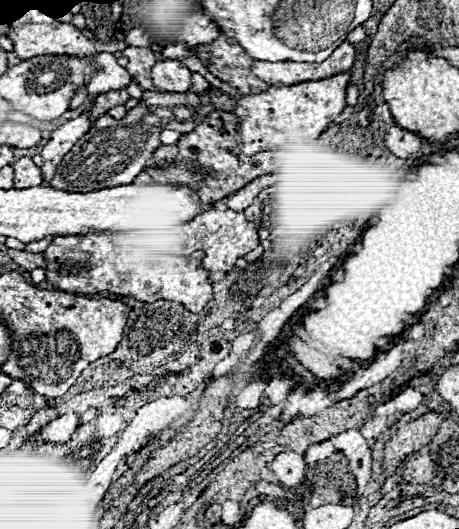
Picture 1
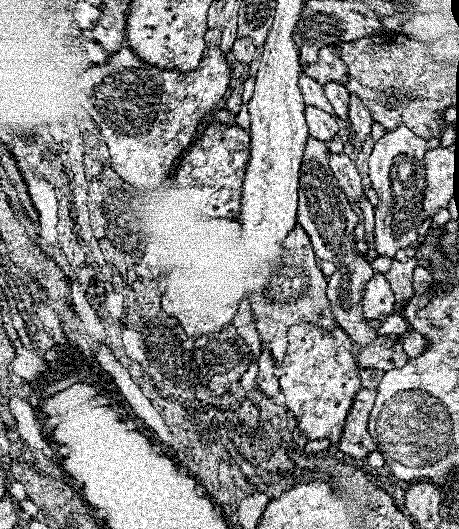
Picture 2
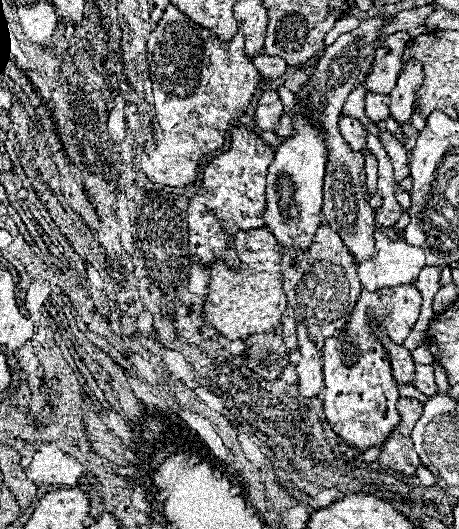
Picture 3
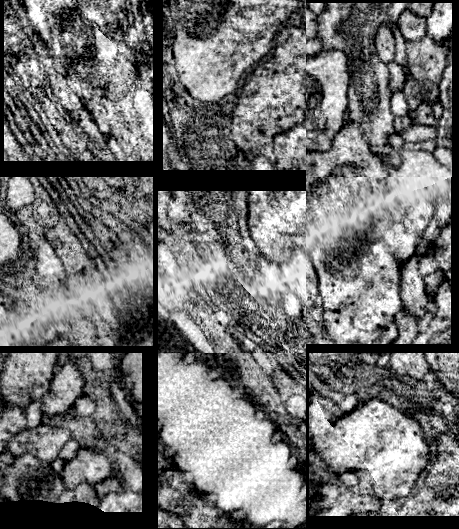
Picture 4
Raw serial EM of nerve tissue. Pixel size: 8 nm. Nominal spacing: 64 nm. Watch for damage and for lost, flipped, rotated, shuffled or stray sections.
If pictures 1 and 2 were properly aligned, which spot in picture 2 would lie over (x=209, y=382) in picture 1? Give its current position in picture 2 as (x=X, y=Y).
(x=63, y=264)

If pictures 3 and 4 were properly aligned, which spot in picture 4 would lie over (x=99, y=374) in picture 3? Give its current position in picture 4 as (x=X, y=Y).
(x=106, y=236)

